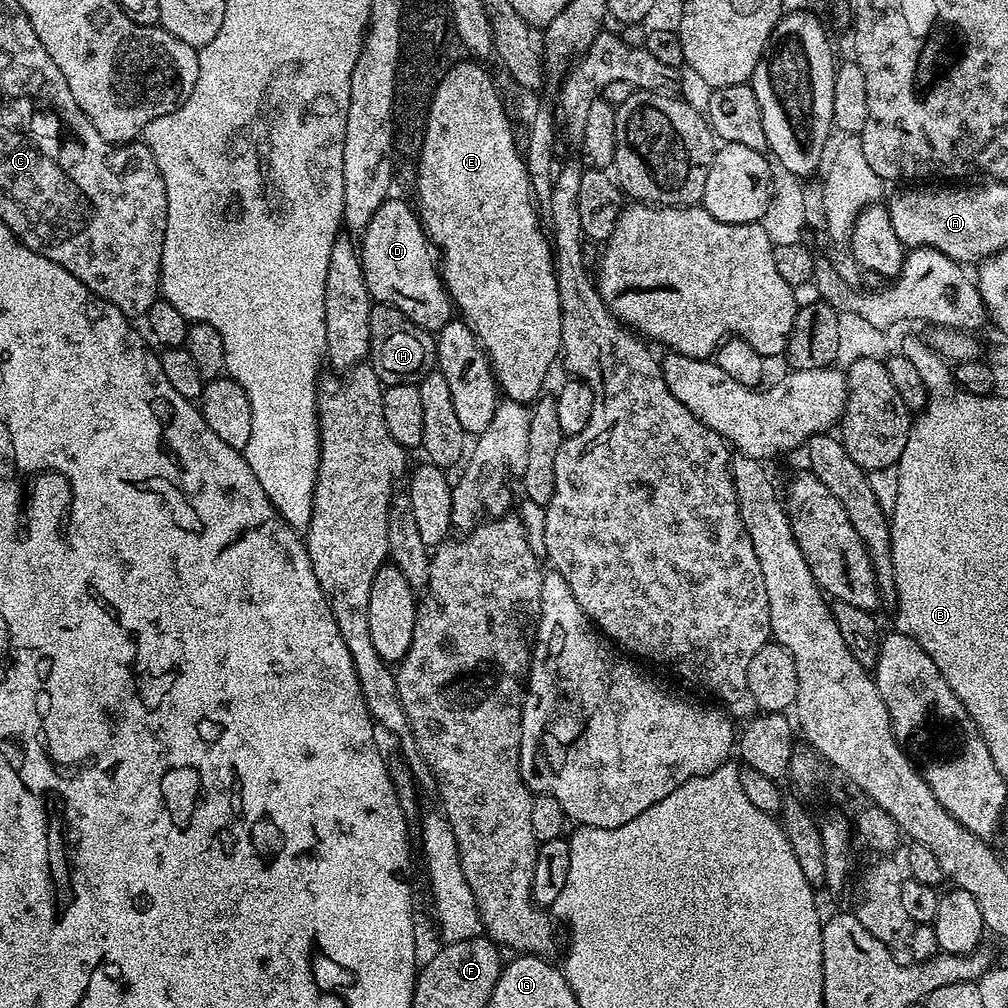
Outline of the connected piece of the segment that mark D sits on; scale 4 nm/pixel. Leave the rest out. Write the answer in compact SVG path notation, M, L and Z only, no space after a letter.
M395 198L384 200L382 206L374 210L374 218L370 218L366 230L359 237L358 251L373 301L402 310L410 322L435 334L453 319L454 305L444 287L441 269L437 261L436 264L432 261L434 252L428 233L424 231L413 205L409 204Z

